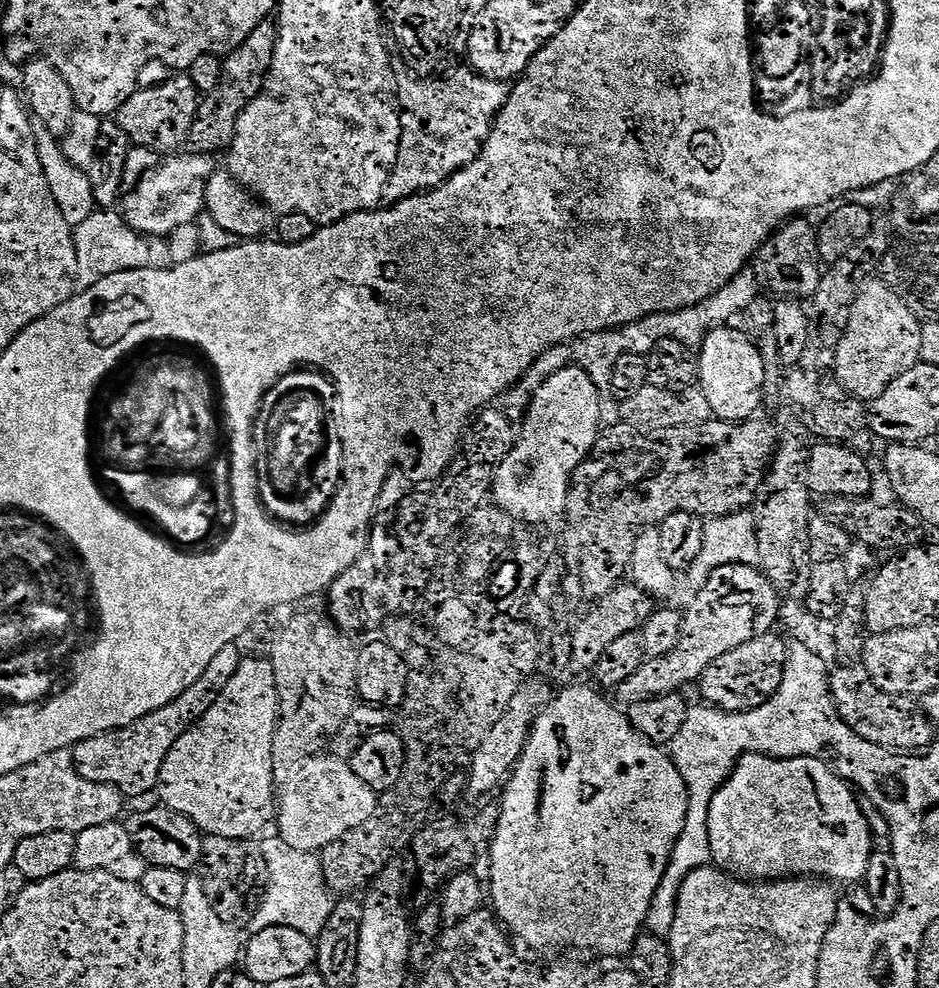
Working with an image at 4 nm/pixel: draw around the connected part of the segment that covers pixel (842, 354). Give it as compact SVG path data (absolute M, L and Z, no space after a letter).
M875 284L860 299L859 304L852 304L849 312L848 326L845 334L834 353L835 381L843 392L848 392L858 397L864 403L870 404L884 394L895 378L900 377L914 366L921 363L920 332L914 322L914 318L908 314L908 310L898 302L898 298L891 290L884 290L882 286Z

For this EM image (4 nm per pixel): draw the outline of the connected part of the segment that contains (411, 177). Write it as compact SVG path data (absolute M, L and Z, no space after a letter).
M472 74L465 84L457 88L444 88L435 92L420 84L403 85L402 134L396 167L388 177L387 191L396 196L423 194L439 189L472 158L470 146L483 145L494 126L499 112L509 98L510 88L505 81L487 80Z

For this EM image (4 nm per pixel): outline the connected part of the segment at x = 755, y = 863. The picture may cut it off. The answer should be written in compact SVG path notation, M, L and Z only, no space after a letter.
M742 756L732 776L714 794L708 807L706 845L712 851L711 863L745 882L775 882L789 878L823 878L828 882L841 880L844 884L863 881L874 846L872 828L855 795L850 784L836 775L823 759L795 756L792 760L777 760L770 756Z

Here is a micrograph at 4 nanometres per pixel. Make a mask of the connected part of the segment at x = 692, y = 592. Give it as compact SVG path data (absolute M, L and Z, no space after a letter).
M745 510L739 514L731 514L711 521L705 527L704 542L701 554L688 565L686 571L673 568L669 570L666 574L668 581L665 582L664 588L662 584L662 590L657 591L654 596L657 603L674 610L687 621L692 620L698 614L701 594L703 590L706 590L710 584L710 578L715 576L718 569L737 562L755 565L756 553L759 551L755 515Z

